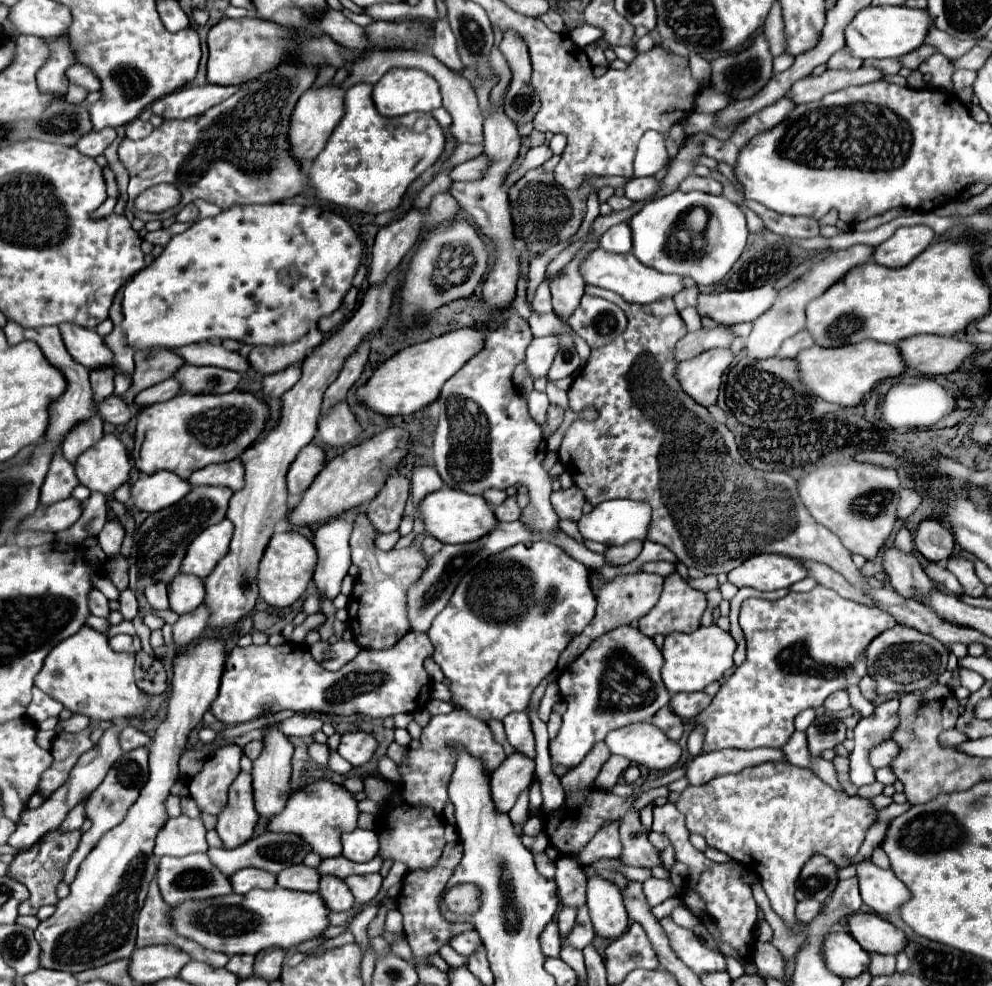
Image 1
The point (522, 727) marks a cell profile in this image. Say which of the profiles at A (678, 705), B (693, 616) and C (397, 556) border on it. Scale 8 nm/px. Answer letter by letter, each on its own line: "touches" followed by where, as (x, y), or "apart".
A: apart
B: apart
C: apart

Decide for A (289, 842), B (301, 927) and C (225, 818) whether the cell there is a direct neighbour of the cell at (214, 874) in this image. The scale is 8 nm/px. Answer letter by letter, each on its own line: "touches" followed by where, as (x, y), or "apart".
A: touches (216, 865)
B: touches (201, 899)
C: apart

